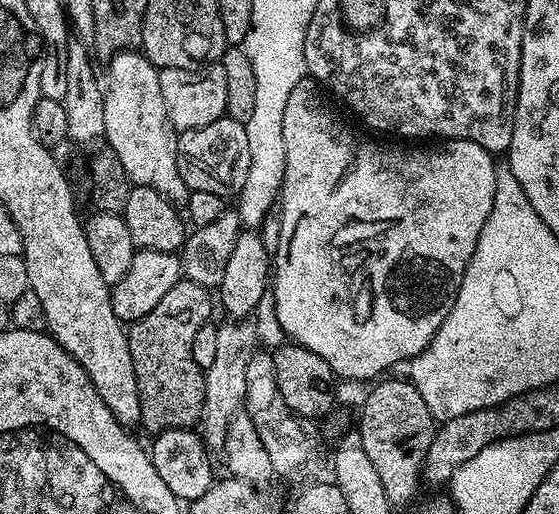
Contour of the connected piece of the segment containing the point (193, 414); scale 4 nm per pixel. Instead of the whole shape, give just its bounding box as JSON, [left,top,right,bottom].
[126,280,216,435]

